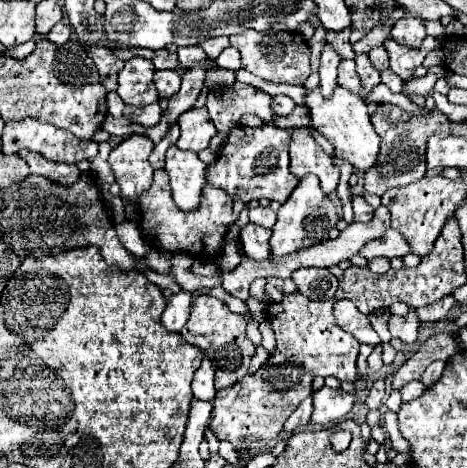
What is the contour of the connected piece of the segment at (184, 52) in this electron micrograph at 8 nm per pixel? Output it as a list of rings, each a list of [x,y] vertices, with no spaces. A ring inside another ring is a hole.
[[[186,46],[186,48],[178,48],[178,64],[180,68],[184,70],[190,70],[194,66],[200,66],[200,64],[207,64],[210,69],[219,68],[216,63],[209,63],[208,56],[204,54],[204,50],[200,46]]]

